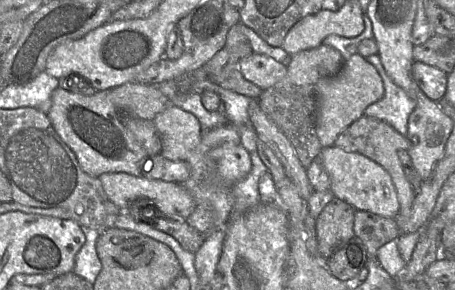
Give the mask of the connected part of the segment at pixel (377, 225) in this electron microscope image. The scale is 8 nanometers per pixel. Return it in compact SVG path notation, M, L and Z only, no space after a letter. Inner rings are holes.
M355 210L354 235L366 246L368 257L377 259L378 249L400 236L395 218L388 218L365 210Z

